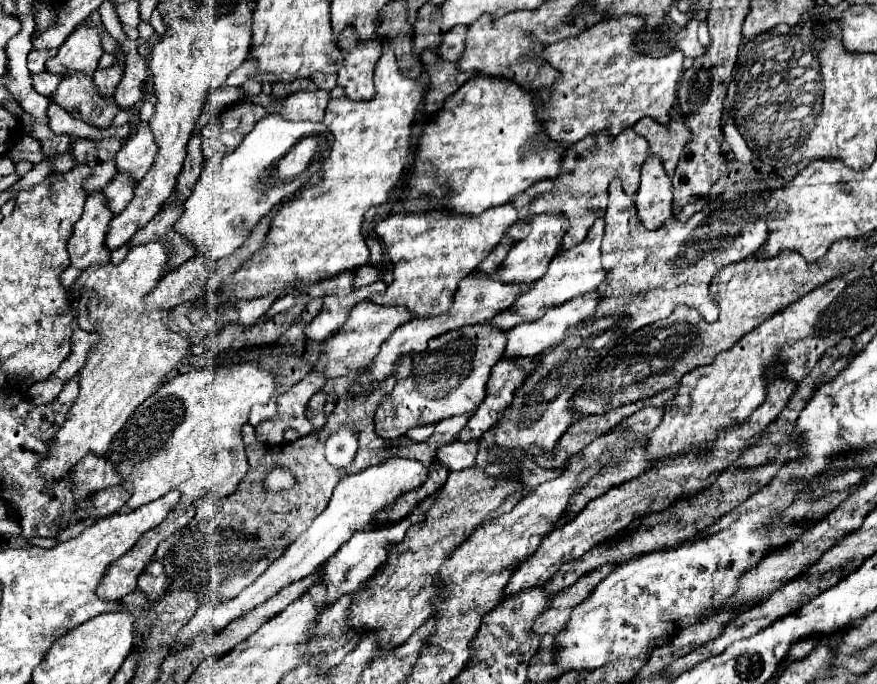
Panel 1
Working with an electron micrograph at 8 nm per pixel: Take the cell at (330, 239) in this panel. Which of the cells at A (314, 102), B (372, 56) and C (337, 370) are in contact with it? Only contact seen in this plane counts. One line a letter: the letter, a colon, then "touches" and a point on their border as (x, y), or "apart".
A: touches (325, 109)
B: touches (373, 82)
C: apart

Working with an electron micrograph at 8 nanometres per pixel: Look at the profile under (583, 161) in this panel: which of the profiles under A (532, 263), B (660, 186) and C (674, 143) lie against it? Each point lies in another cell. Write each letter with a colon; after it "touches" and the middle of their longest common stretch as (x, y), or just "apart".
A: touches (559, 216)
B: touches (640, 176)
C: touches (642, 137)

